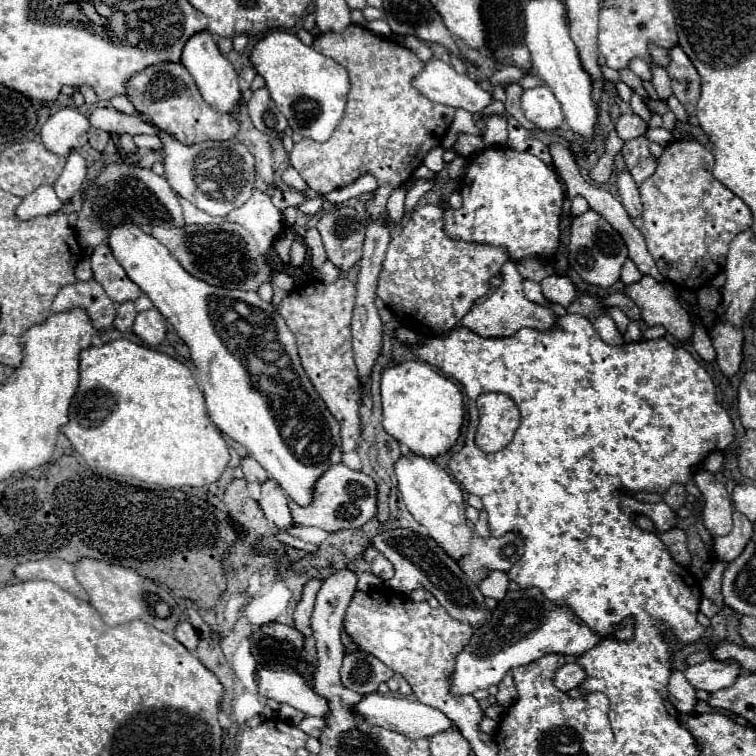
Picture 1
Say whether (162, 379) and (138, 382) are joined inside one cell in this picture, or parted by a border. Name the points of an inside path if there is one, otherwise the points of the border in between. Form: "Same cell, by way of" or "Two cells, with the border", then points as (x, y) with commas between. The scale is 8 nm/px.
Same cell, by way of (140, 385)

